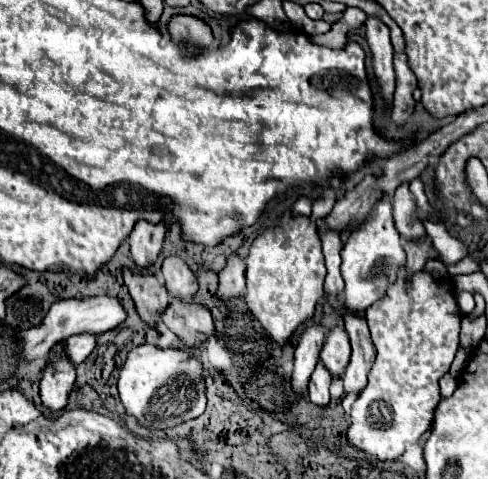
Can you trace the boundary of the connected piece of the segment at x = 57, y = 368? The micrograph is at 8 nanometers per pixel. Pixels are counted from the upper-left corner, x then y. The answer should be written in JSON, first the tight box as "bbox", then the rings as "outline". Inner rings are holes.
{"bbox":[40,344,76,412],"outline":[[[62,344],[54,346],[48,366],[44,368],[44,374],[40,380],[42,406],[48,412],[64,410],[68,404],[68,396],[72,392],[74,380],[76,380],[74,364],[70,364],[70,360],[66,360],[66,356],[62,352]]]}

